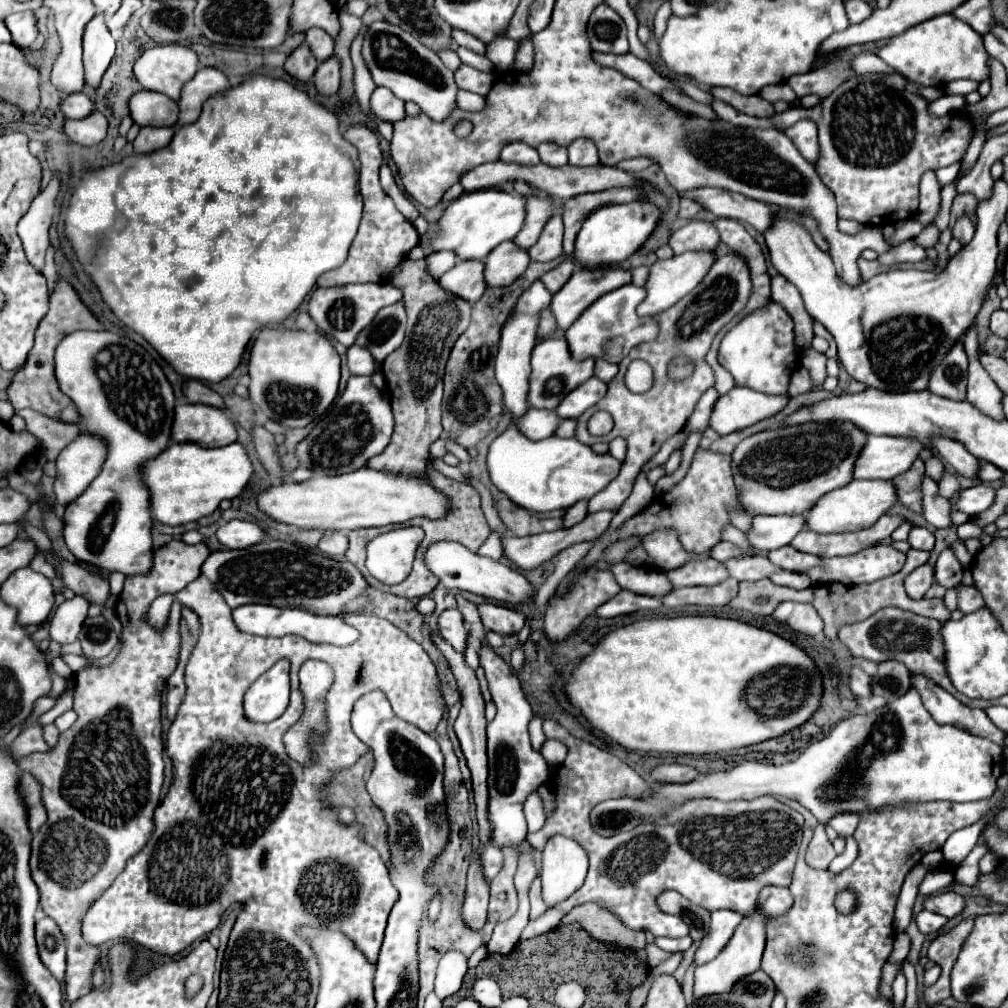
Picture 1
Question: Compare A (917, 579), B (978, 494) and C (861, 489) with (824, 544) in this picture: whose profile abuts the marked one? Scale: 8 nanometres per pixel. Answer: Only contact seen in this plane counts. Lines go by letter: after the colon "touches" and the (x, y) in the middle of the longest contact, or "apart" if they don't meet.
A: apart
B: apart
C: touches (845, 531)

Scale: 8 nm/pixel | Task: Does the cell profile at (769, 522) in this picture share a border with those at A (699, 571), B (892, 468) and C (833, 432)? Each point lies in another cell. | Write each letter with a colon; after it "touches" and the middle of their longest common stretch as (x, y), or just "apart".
A: apart
B: apart
C: touches (778, 514)

